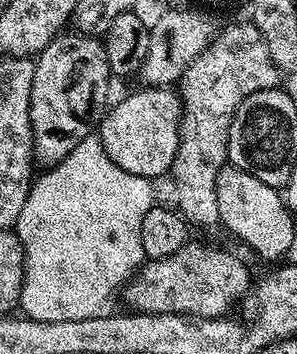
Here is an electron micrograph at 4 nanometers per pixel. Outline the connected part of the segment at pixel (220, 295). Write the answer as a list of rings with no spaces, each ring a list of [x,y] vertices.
[[[187,241],[167,259],[150,259],[141,267],[142,272],[125,284],[126,299],[135,312],[149,315],[178,314],[192,319],[220,319],[229,316],[230,306],[252,287],[250,271],[242,264],[240,256],[209,247],[206,243]]]

